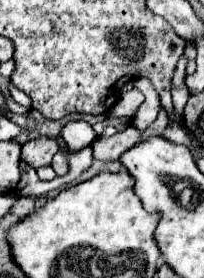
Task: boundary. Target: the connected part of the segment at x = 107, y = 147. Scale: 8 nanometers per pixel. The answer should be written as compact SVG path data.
M128 126L124 132L116 132L114 136L98 136L90 148L92 148L92 158L100 162L112 162L118 160L126 150L134 148L136 144L142 142L140 134L132 134L132 126Z

